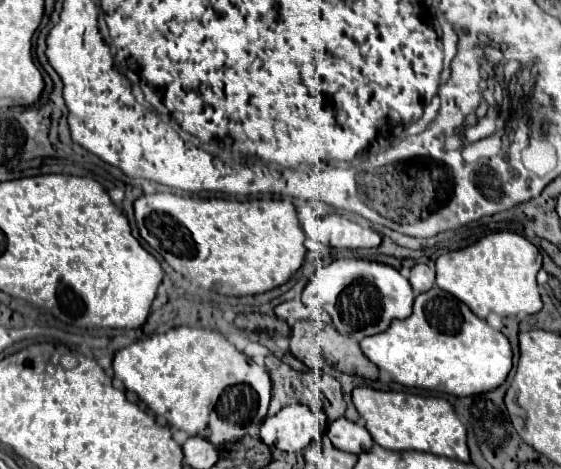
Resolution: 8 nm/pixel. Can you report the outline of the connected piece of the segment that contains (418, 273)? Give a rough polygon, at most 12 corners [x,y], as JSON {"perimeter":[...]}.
{"perimeter":[[415,264],[409,282],[415,294],[435,284],[435,272],[425,264]]}

